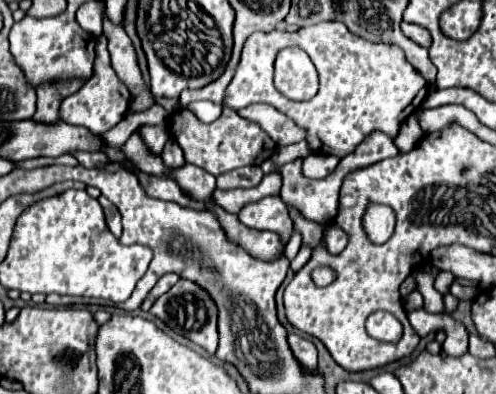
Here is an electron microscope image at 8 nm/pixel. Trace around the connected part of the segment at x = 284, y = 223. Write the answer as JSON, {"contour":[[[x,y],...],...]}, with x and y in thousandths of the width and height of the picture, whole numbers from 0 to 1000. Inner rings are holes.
{"contour":[[[534,500],[518,515],[506,515],[490,525],[482,541],[486,566],[510,581],[542,581],[571,602],[571,612],[583,612],[587,602],[587,551],[579,546],[579,525],[563,500]]]}

